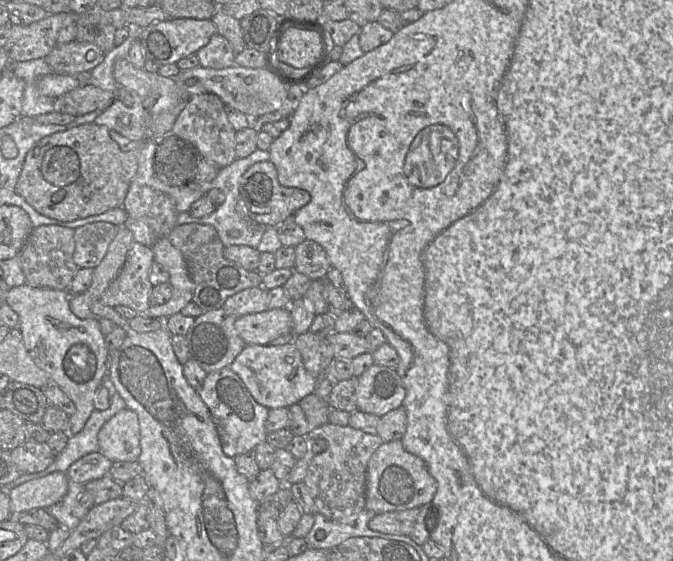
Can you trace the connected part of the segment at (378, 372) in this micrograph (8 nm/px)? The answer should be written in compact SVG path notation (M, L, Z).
M373 364L357 379L357 410L379 417L403 405L406 390L395 369Z

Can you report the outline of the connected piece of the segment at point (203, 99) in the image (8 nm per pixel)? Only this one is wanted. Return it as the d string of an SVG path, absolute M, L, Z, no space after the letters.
M211 93L191 95L171 130L172 135L192 143L202 157L220 169L227 167L237 159L236 132L228 121L227 106L217 95Z

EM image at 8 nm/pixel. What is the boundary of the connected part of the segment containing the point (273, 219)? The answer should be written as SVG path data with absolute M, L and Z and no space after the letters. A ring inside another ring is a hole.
M271 161L257 162L247 169L239 183L240 198L247 207L250 219L263 227L276 227L286 218L309 203L310 194L301 188L279 183L277 170Z

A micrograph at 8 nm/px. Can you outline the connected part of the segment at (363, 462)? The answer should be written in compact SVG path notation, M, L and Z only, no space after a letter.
M329 422L310 430L306 438L309 443L317 438L328 441L326 451L312 455L304 479L317 512L331 521L354 524L359 514L366 509L366 480L369 460L384 441L378 434L372 435L350 425L338 426Z

